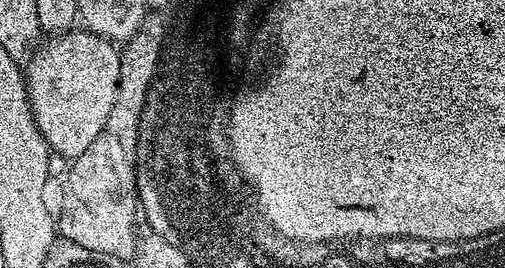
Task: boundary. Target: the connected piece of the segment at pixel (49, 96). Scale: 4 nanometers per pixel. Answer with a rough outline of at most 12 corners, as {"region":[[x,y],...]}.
{"region":[[49,37],[24,87],[49,151],[82,156],[114,108],[120,50]]}

